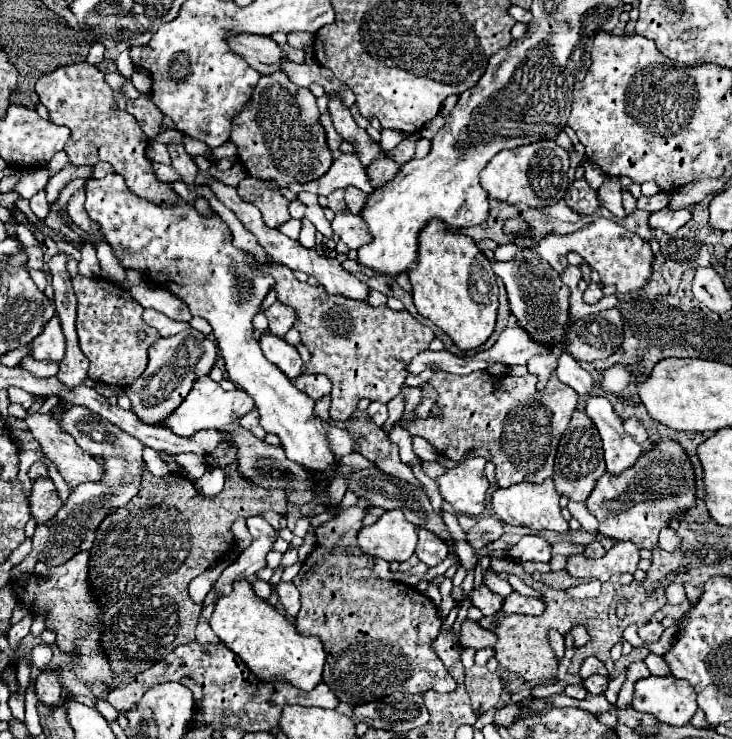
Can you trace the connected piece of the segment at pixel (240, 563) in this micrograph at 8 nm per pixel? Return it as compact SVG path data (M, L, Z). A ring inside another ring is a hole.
M255 538L253 544L243 552L239 554L239 558L229 564L221 576L217 578L217 582L213 584L213 592L217 594L217 598L225 596L225 594L231 594L231 586L235 580L243 580L243 578L249 578L249 576L255 576L261 568L267 566L265 562L265 556L267 552L273 548L273 540L271 538Z

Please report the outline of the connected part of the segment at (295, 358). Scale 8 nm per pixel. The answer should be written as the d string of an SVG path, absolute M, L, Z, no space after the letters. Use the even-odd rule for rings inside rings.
M269 330L261 336L259 342L261 342L261 350L263 350L265 358L269 362L273 362L275 366L279 366L291 380L301 374L303 362L301 362L301 356L295 346L291 346L287 340L275 336Z

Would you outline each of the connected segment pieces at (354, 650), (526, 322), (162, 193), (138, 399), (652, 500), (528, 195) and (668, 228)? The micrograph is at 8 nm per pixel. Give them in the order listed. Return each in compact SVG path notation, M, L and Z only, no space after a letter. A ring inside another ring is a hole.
M359 500L317 528L319 546L313 548L293 578L301 592L297 632L303 636L315 634L323 640L327 654L323 682L341 702L351 706L375 702L393 692L451 692L457 684L431 650L431 642L441 628L435 604L413 586L379 580L369 570L343 560L367 558L357 548L357 532L363 526L361 518L367 506L371 504Z
M529 252L517 254L517 258L511 262L495 262L493 272L503 280L507 288L511 314L517 318L519 326L525 328L535 340L553 346L549 356L533 356L527 362L529 372L539 376L537 386L543 388L551 372L557 368L557 358L563 350L563 336L569 324L569 288L559 280L559 272L555 272L545 260L539 260L535 254Z
M87 62L61 66L51 74L45 74L37 80L35 86L41 104L49 110L49 118L53 124L71 128L71 140L65 146L65 152L71 160L71 164L97 164L97 162L109 162L117 174L121 174L129 186L129 190L145 200L151 200L155 204L177 204L179 194L167 184L161 182L149 162L147 168L147 138L143 130L139 128L137 120L123 110L121 106L115 106L115 90L105 82L105 74Z
M193 328L171 338L161 338L149 348L149 364L145 372L125 388L125 394L131 400L131 412L135 412L143 424L159 424L163 416L169 416L185 400L185 394L191 390L193 382L211 372L215 358L217 344Z
M661 440L651 454L637 460L635 468L613 476L605 472L587 498L589 512L599 520L599 534L615 540L631 540L647 550L657 548L659 530L681 510L695 504L695 474L675 440Z
M553 140L519 146L515 150L503 150L491 158L481 172L481 186L493 200L507 202L511 206L547 208L557 204L567 192L569 154Z
M663 208L649 216L649 226L651 230L661 230L663 234L675 234L677 228L681 228L689 218L691 218L691 212L687 208L683 210Z

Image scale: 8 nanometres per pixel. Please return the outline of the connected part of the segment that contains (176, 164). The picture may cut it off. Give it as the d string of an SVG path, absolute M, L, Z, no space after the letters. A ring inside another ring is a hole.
M170 143L167 144L167 148L171 156L171 166L181 174L183 182L185 182L189 188L193 188L193 190L195 190L195 188L201 188L199 184L195 184L197 174L199 174L199 168L195 166L193 158L185 152L183 144Z

